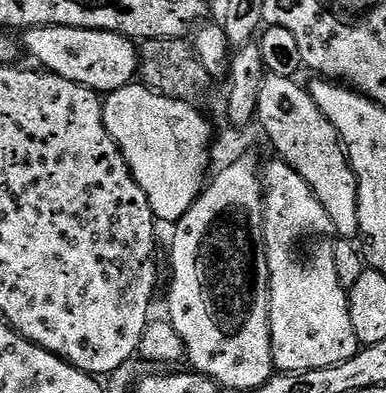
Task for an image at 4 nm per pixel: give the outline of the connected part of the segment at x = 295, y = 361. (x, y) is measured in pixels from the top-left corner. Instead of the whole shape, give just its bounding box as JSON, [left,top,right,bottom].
[263,161,359,372]

